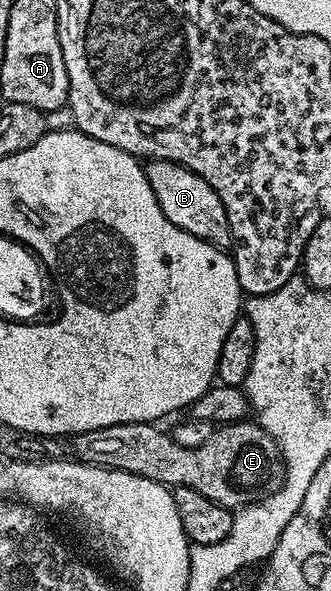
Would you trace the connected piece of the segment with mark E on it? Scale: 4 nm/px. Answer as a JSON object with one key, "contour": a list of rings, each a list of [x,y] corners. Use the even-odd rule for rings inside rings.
{"contour":[[[255,422],[219,425],[212,431],[207,442],[202,442],[202,446],[193,448],[178,446],[172,435],[165,429],[163,432],[155,423],[106,426],[102,430],[90,430],[73,436],[70,444],[72,444],[71,455],[82,464],[110,468],[114,472],[138,474],[142,478],[150,478],[150,482],[166,484],[172,490],[178,488],[198,490],[198,494],[210,498],[210,502],[229,510],[239,510],[245,504],[252,504],[255,500],[276,492],[284,481],[284,459],[280,457],[278,446],[274,438],[270,438],[270,434],[266,434],[266,430],[262,430]]]}

